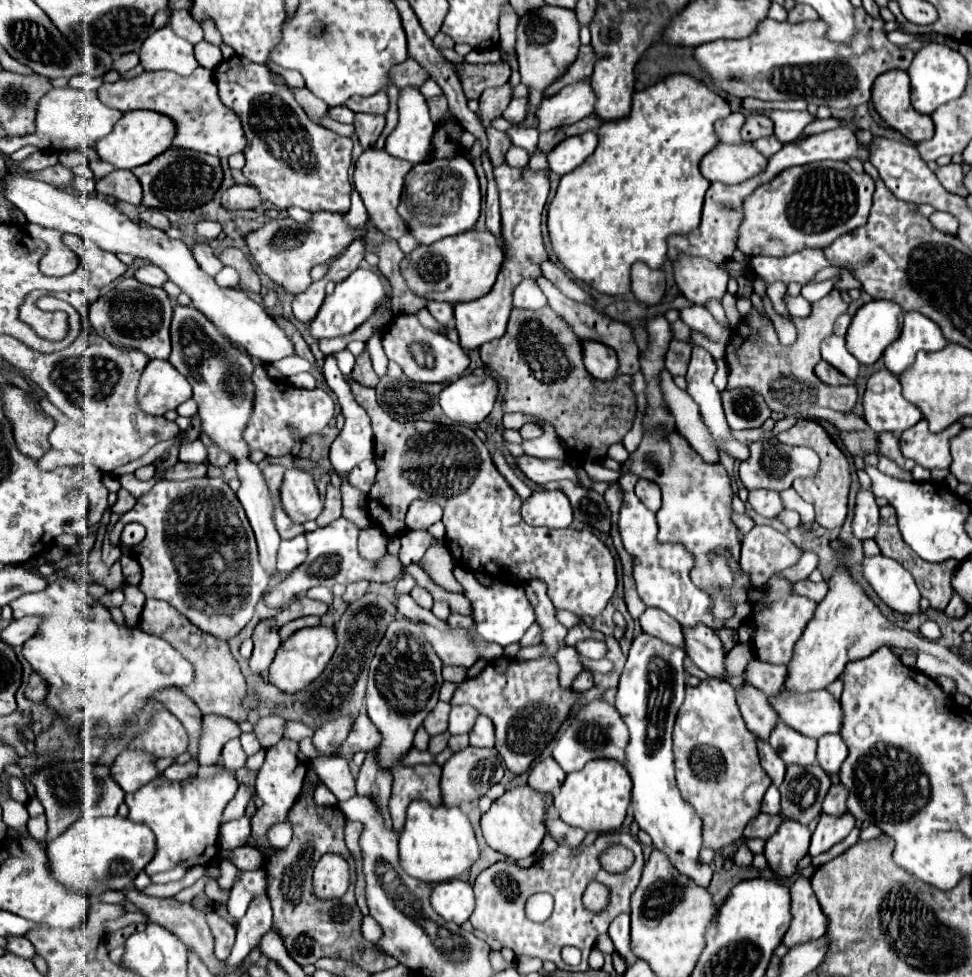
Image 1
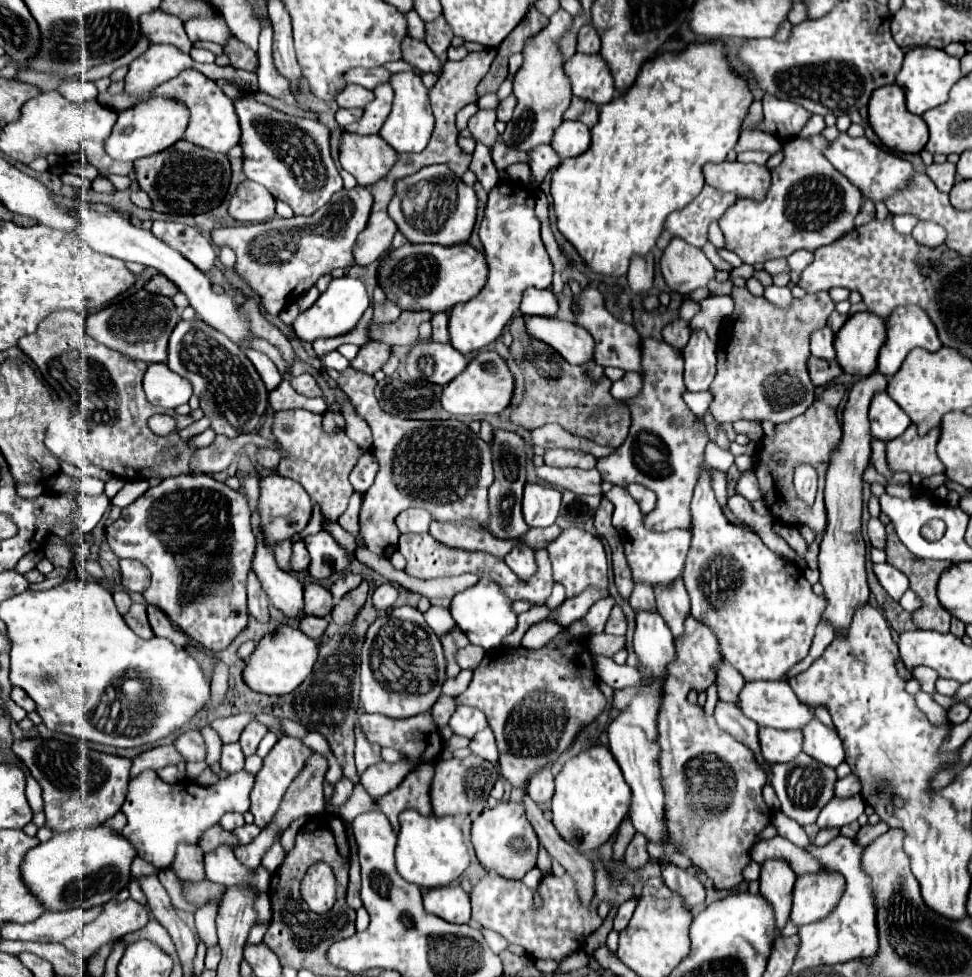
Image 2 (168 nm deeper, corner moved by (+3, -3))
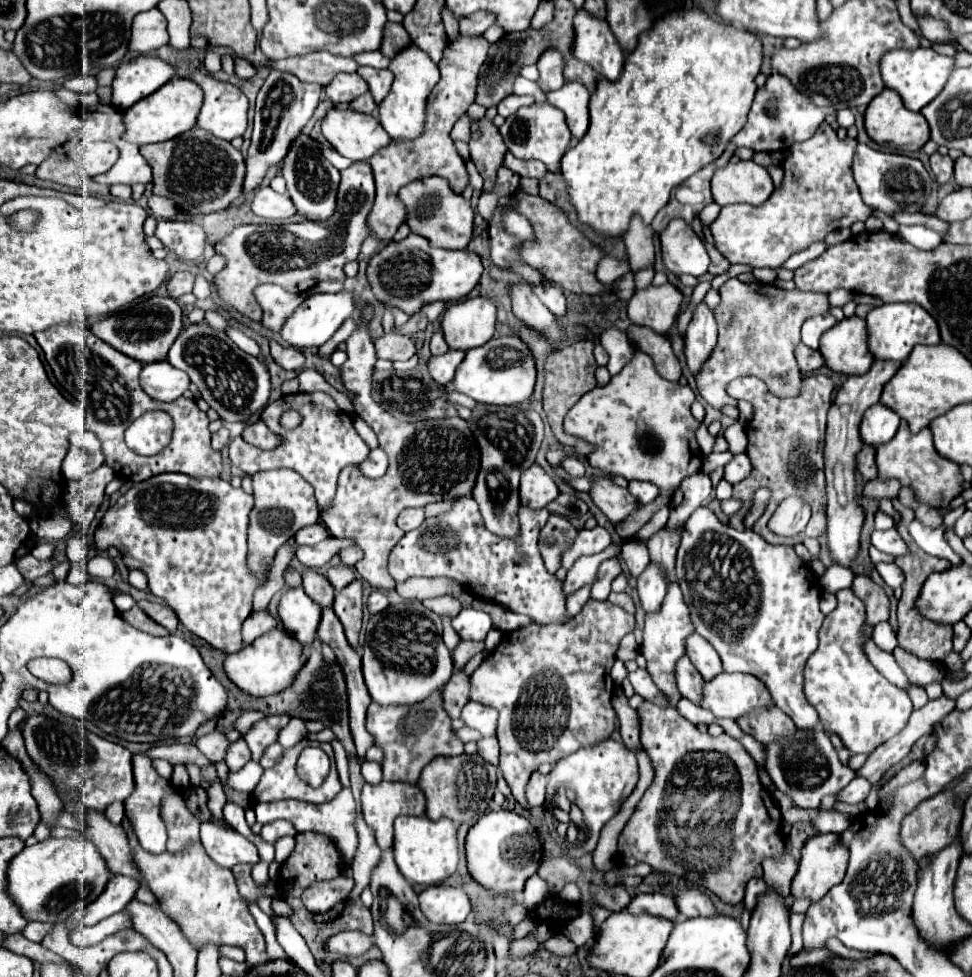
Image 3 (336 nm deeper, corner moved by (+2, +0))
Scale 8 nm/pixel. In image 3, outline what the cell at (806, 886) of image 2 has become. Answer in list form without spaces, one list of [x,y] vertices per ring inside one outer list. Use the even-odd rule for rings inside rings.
[[[818,833],[818,835],[812,835],[804,841],[804,847],[802,847],[802,857],[800,857],[800,863],[798,863],[798,871],[794,875],[794,881],[792,881],[792,895],[798,899],[798,897],[810,897],[812,901],[818,901],[822,899],[830,887],[838,885],[844,875],[846,875],[846,867],[848,867],[848,849],[846,845],[842,845],[838,841],[840,835],[836,833]]]

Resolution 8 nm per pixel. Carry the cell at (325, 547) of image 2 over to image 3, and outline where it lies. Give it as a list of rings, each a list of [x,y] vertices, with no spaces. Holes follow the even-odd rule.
[[[316,523],[316,525],[310,525],[310,527],[302,527],[294,539],[298,545],[316,545],[318,541],[324,541],[328,537],[328,529],[322,525],[322,523]]]

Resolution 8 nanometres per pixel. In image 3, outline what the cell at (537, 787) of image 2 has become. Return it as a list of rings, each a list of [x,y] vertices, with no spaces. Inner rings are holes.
[[[534,773],[526,785],[526,801],[530,807],[542,807],[544,805],[544,797],[546,797],[546,783],[548,777],[542,773]]]

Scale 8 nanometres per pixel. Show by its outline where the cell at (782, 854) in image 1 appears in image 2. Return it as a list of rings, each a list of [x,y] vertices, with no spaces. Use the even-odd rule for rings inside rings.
[[[767,860],[761,866],[761,886],[759,892],[765,896],[775,910],[775,920],[777,920],[777,934],[789,920],[789,910],[791,910],[791,890],[795,884],[797,876],[791,870],[787,860]]]

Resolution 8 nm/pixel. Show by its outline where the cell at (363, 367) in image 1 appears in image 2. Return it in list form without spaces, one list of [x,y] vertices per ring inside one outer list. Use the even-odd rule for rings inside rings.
[[[367,342],[361,346],[357,358],[351,362],[353,368],[357,368],[359,372],[365,372],[365,374],[375,374],[383,364],[385,360],[391,356],[391,346],[383,344],[383,342]]]

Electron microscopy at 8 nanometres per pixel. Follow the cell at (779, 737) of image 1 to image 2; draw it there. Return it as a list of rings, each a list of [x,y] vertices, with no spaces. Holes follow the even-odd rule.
[[[759,728],[759,742],[763,750],[763,758],[771,764],[789,762],[793,756],[803,752],[803,734],[799,730],[775,730],[775,728]]]

